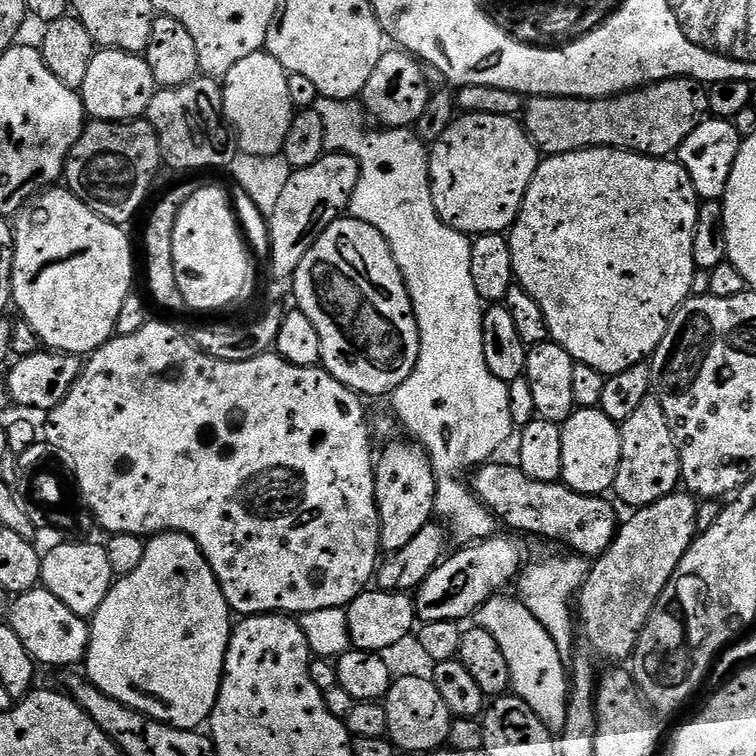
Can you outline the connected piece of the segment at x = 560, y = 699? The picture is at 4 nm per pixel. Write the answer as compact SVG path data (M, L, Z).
M508 594L491 596L478 609L474 617L475 627L484 628L498 642L502 654L506 654L506 666L510 666L512 679L511 691L554 734L558 734L566 726L566 706L570 687L570 672L566 667L565 657L558 654L558 646L554 646L554 638L546 634L546 626L526 610L519 599L512 600Z

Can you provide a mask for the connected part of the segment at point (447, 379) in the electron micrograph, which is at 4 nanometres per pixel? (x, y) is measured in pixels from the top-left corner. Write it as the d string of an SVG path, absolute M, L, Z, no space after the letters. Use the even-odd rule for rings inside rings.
M321 98L317 100L315 109L322 118L326 150L329 153L347 152L355 156L360 163L358 186L354 190L350 205L351 219L374 226L386 238L394 254L394 262L398 262L404 275L412 309L418 322L418 362L410 378L406 378L406 382L402 382L402 386L398 386L395 392L391 393L392 408L396 411L397 418L404 423L405 430L409 432L407 435L419 441L428 457L432 459L432 468L436 472L436 512L448 519L447 527L450 529L451 539L453 536L454 539L461 540L459 543L464 546L486 540L497 531L498 521L487 506L480 503L480 499L476 497L466 480L463 480L463 476L467 477L470 470L489 463L495 457L492 455L511 436L513 439L514 425L508 409L508 385L494 378L494 374L490 374L490 366L486 366L482 342L486 308L478 290L474 290L474 277L470 275L472 240L458 229L446 226L442 218L438 218L434 210L432 181L428 178L430 152L426 144L424 148L423 142L415 136L415 131L407 128L384 128L376 130L380 132L364 132L366 113L356 100Z

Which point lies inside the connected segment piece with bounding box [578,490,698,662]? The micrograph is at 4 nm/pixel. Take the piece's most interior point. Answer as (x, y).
(623, 585)

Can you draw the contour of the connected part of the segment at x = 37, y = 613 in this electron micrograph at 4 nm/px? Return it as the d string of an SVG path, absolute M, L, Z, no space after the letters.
M43 586L19 593L11 601L6 620L14 634L18 634L18 642L26 646L28 655L37 665L49 664L52 668L68 668L79 660L81 663L88 655L88 643L92 637L89 621L74 614L74 610L66 606L66 602L50 594Z

